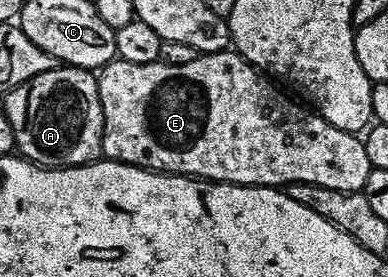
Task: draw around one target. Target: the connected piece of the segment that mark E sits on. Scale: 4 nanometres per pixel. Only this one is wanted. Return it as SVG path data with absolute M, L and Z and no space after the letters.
M236 51L220 53L203 53L191 63L169 65L165 61L151 63L131 63L114 59L101 66L97 77L99 99L103 107L103 139L102 154L110 161L121 161L124 165L138 165L141 169L151 169L159 173L175 173L183 177L196 177L206 181L227 181L231 185L267 185L270 187L286 187L291 184L313 184L323 188L333 188L341 193L356 193L364 190L370 163L367 159L364 140L360 136L343 131L331 123L327 123L312 108L306 107L300 100L292 101L284 88L276 89L274 82L266 74L246 61Z

